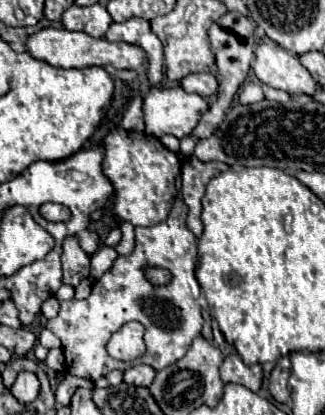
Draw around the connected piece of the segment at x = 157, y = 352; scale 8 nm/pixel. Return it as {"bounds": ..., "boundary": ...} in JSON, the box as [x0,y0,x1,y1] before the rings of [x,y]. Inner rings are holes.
{"bounds":[47,197,203,381],"boundary":[[[177,197],[169,217],[163,223],[135,227],[135,249],[131,255],[127,255],[127,261],[115,261],[113,267],[93,283],[93,291],[87,299],[71,299],[61,303],[59,315],[51,319],[47,327],[61,339],[69,373],[95,381],[113,369],[129,369],[131,363],[117,361],[105,351],[109,337],[127,321],[139,321],[145,327],[147,351],[133,363],[143,363],[159,371],[173,365],[187,353],[191,341],[203,327],[201,307],[197,303],[201,291],[195,279],[197,237],[187,229],[187,211],[189,209],[185,207],[183,199]],[[147,267],[167,269],[171,273],[171,281],[167,285],[153,285],[145,275]]]}

